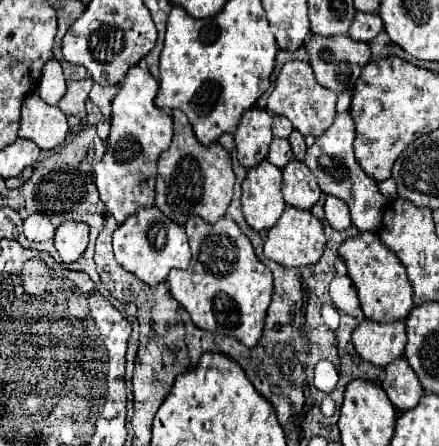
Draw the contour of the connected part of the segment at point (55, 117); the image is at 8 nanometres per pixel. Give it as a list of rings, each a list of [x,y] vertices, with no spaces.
[[[33,89],[21,107],[19,137],[31,139],[39,149],[47,151],[59,147],[67,137],[67,117],[57,105],[49,105],[41,99],[39,89]]]

